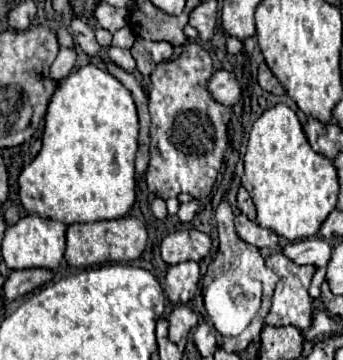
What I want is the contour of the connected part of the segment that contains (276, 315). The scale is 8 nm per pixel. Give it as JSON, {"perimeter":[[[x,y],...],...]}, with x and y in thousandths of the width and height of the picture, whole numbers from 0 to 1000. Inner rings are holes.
{"perimeter":[[[796,700],[790,711],[778,711],[773,733],[813,767],[802,822],[796,822],[796,850],[790,850],[773,894],[790,906],[860,906],[878,922],[901,917],[901,906],[913,894],[913,850],[907,850],[907,822],[895,806],[901,806],[907,772],[918,761],[918,739],[866,739],[866,733],[854,733],[854,722],[843,722],[819,700]]]}

